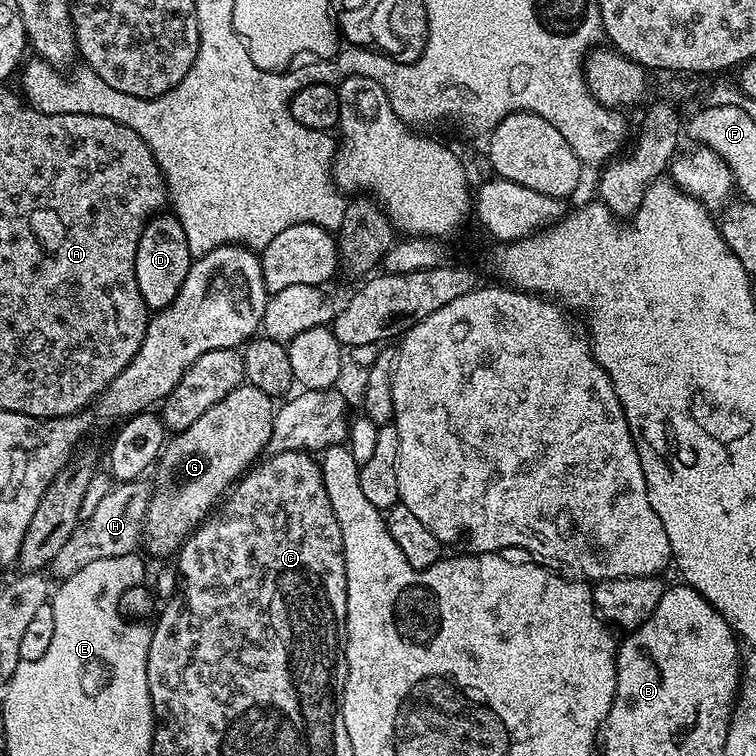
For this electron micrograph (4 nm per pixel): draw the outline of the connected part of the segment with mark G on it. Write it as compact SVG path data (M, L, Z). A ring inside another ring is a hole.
M242 383L222 402L214 402L198 422L193 422L189 428L175 433L165 443L160 459L154 465L156 481L151 481L152 498L148 503L144 519L143 547L148 547L147 555L168 556L179 553L180 545L209 519L212 507L215 509L221 503L222 497L235 485L236 481L250 468L267 449L268 439L272 433L272 418L274 415L274 400L258 390L258 386Z

